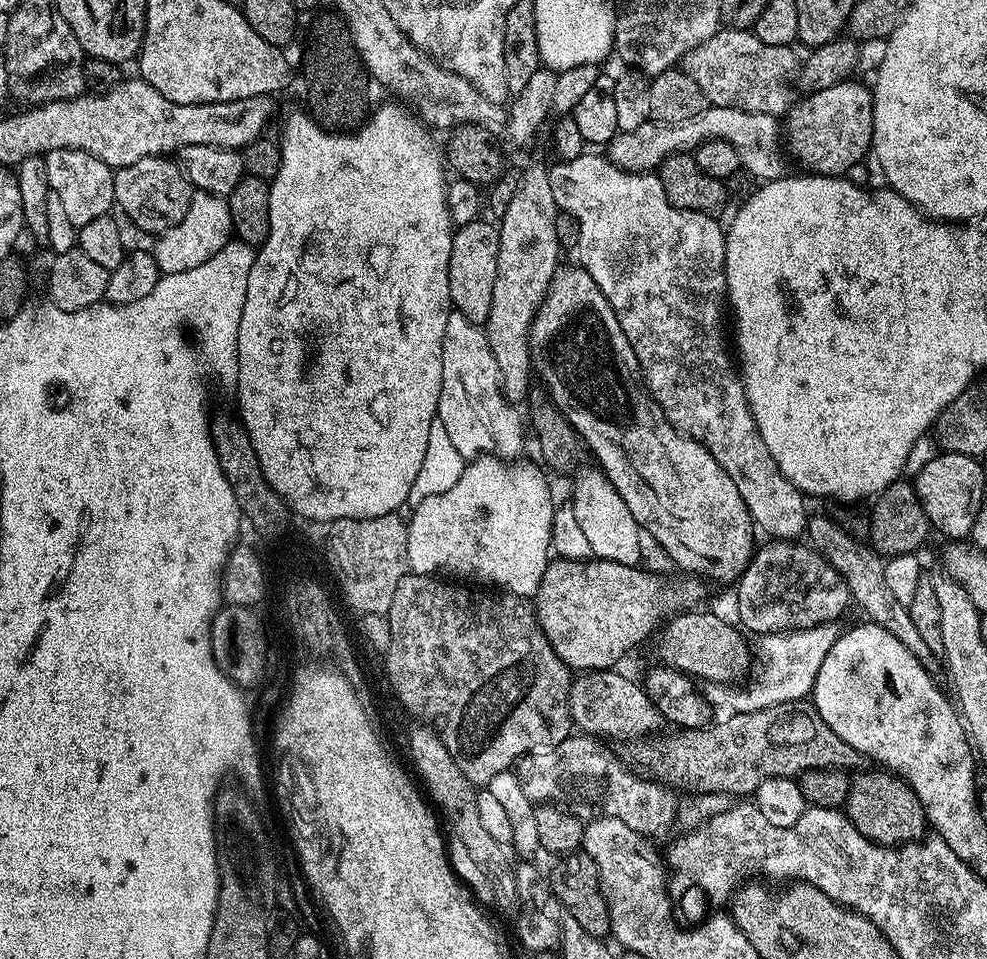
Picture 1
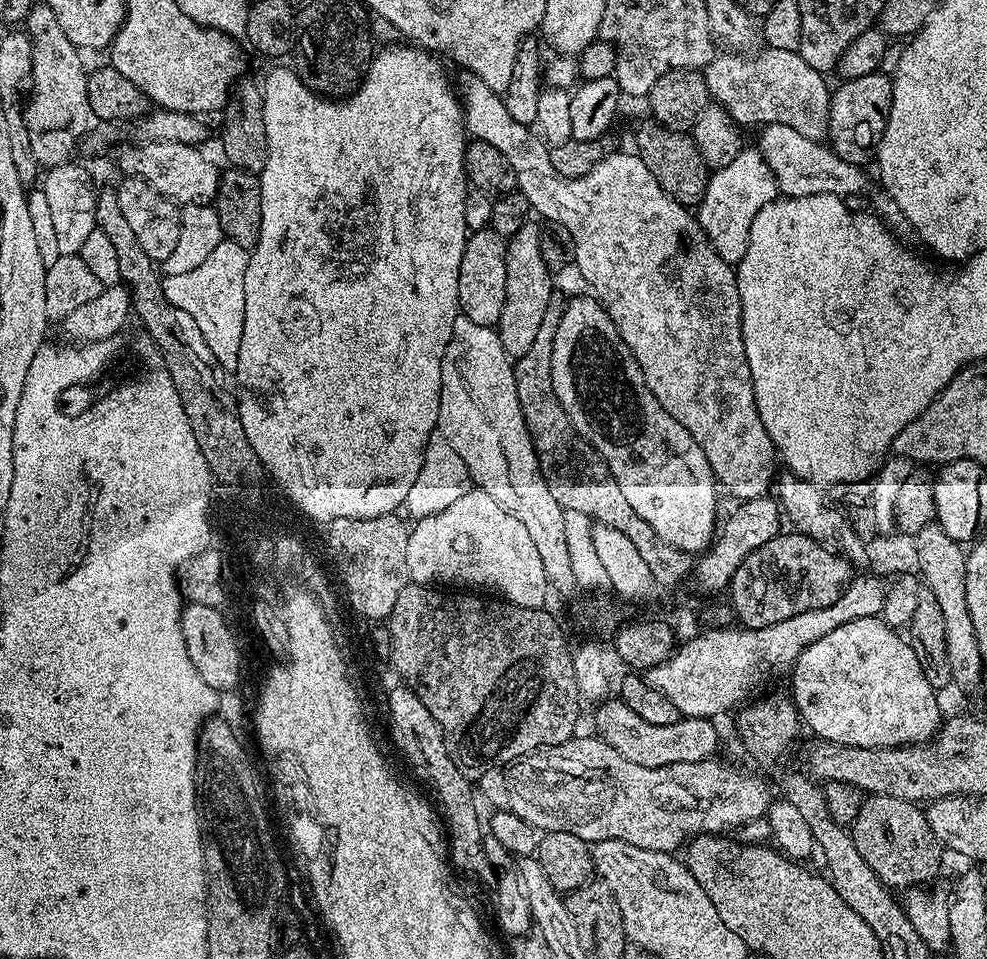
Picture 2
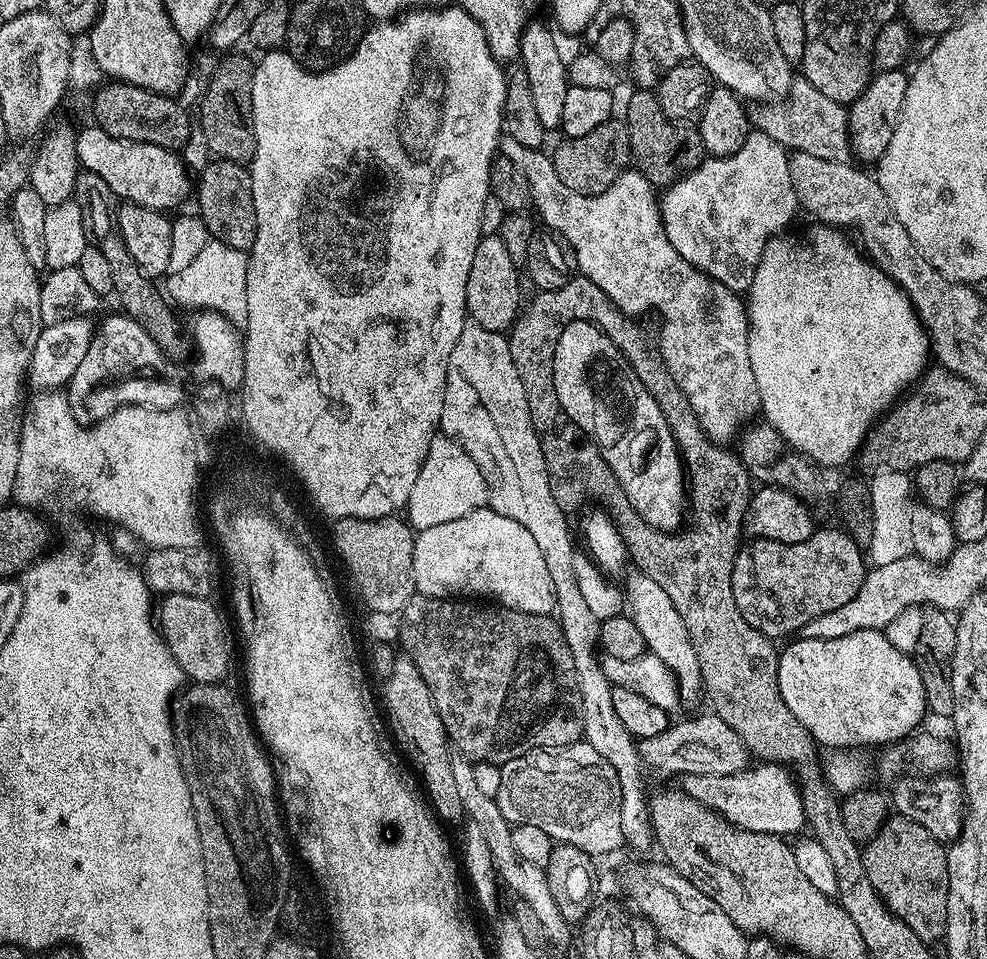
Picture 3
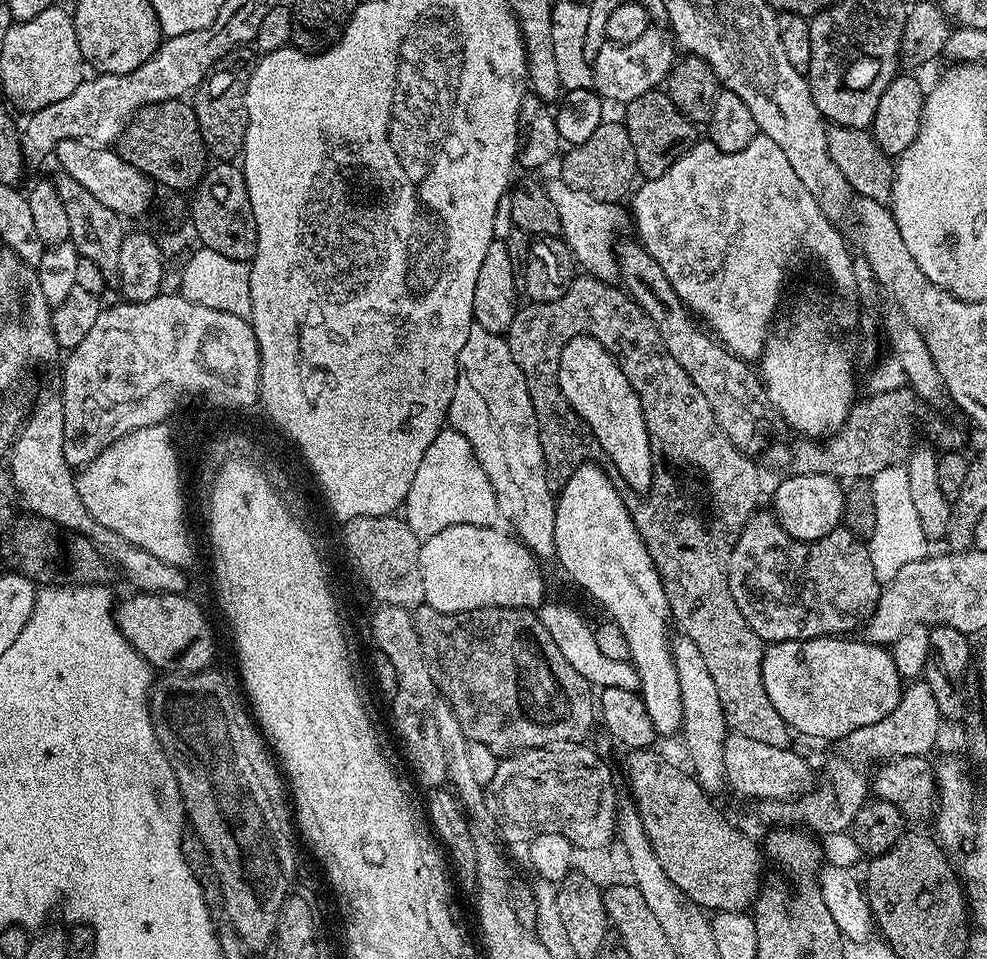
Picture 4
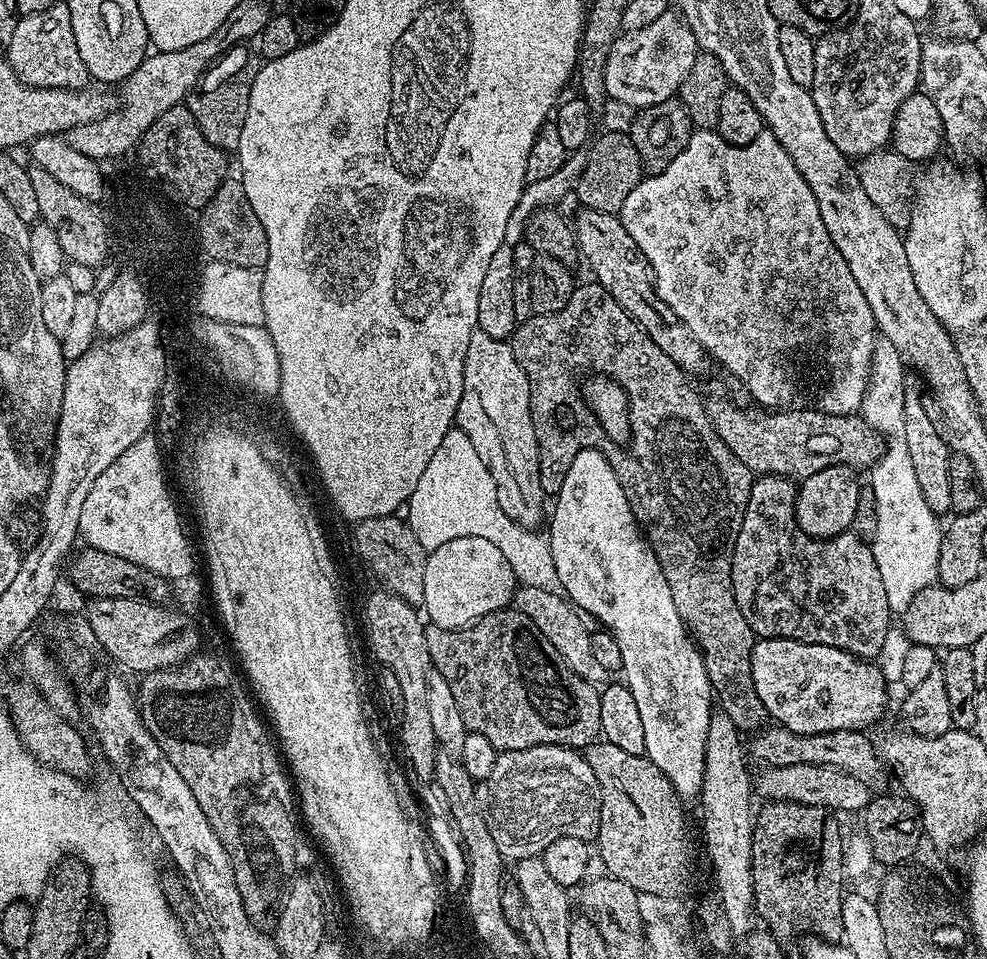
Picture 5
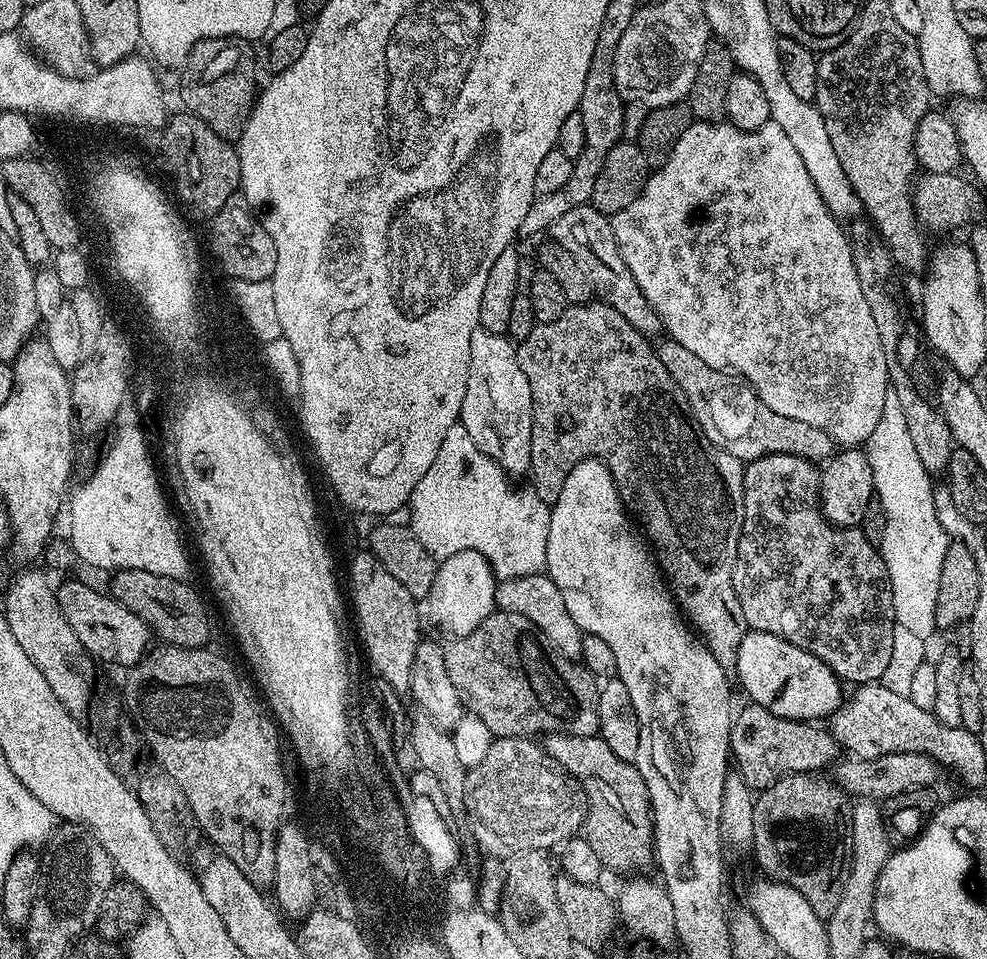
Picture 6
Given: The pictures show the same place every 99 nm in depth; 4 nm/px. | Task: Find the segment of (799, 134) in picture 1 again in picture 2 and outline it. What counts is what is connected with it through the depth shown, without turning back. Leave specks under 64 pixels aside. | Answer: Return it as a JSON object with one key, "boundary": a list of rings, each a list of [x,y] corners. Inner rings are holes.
{"boundary":[[[884,70],[865,74],[862,78],[844,80],[841,88],[831,93],[828,111],[828,135],[830,147],[851,164],[867,165],[875,157],[876,148],[882,142],[892,101],[892,77]]]}

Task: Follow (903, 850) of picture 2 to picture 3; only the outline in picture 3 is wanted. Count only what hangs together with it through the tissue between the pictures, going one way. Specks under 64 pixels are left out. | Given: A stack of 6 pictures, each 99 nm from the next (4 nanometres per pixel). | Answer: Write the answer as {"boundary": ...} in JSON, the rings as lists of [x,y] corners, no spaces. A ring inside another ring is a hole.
{"boundary":[[[899,814],[889,815],[873,840],[863,845],[866,874],[884,905],[925,942],[943,941],[946,930],[948,871],[945,845]]]}

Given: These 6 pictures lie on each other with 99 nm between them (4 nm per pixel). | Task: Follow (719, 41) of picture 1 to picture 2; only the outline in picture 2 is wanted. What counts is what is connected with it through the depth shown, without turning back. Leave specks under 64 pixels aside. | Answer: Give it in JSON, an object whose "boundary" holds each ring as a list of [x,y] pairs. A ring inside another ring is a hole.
{"boundary":[[[765,47],[761,56],[752,54],[728,54],[732,56],[713,55],[708,67],[703,69],[704,81],[708,87],[708,95],[717,104],[721,104],[741,126],[756,124],[781,124],[792,126],[798,134],[806,134],[806,138],[823,141],[828,135],[828,111],[830,110],[830,87],[825,77],[810,62],[806,62],[799,52],[778,50]]]}

